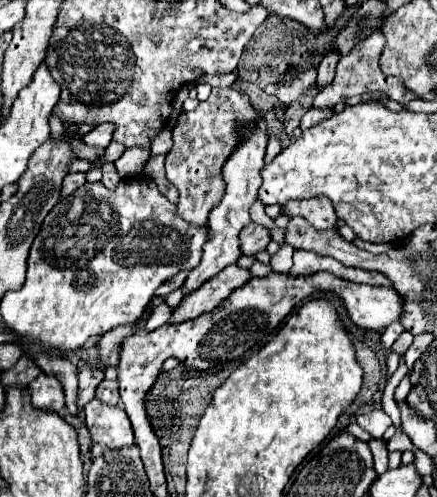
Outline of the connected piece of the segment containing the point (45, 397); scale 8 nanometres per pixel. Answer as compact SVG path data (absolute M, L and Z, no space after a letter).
M40 375L30 383L30 393L32 393L32 403L34 407L40 409L54 409L54 411L64 411L64 389L58 379L50 375Z

